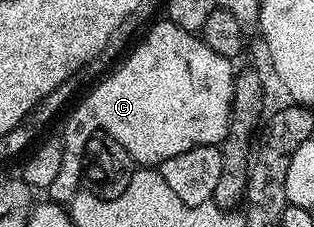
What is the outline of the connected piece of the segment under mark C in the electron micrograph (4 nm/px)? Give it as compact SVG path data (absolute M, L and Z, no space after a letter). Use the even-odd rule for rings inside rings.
M161 19L161 22L159 22L158 25L151 26L149 29L149 34L147 34L146 37L143 38L142 41L139 42L138 45L134 47L133 54L131 54L130 57L127 58L126 61L123 62L122 65L119 66L118 69L115 70L114 73L110 75L110 77L103 78L102 81L99 82L98 85L94 87L93 97L87 98L85 101L85 105L79 106L77 109L77 113L71 114L70 117L66 119L65 130L63 130L62 133L59 134L59 140L61 142L61 146L63 147L63 164L60 165L59 172L57 172L57 174L55 175L55 179L53 180L53 182L51 182L51 187L47 191L48 200L54 203L68 203L73 200L74 193L78 192L78 189L79 189L79 185L77 185L77 179L79 183L79 178L82 176L82 173L83 173L83 154L85 152L85 144L87 143L87 139L95 131L109 133L115 139L119 139L119 143L123 143L123 147L127 147L127 151L130 153L130 155L133 156L134 162L136 162L136 164L141 167L159 167L167 159L171 159L171 155L179 155L183 151L191 151L192 149L194 149L195 147L199 147L200 145L220 146L221 141L225 138L225 136L227 135L227 131L229 130L229 117L233 113L233 79L235 76L235 68L233 69L233 65L234 65L234 62L230 60L230 58L224 57L223 55L219 55L215 51L211 51L211 47L207 47L207 43L201 40L198 34L188 33L187 31L183 31L183 27L175 27L175 23L171 23L167 19Z

